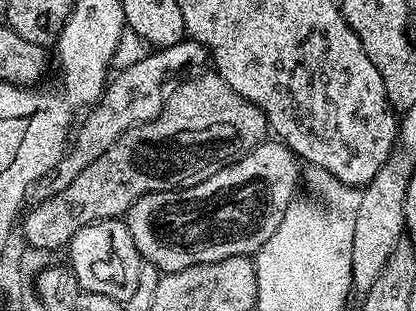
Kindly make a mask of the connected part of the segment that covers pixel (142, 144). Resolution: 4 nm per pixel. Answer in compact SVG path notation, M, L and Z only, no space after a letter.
M208 70L204 76L194 76L187 78L192 80L179 82L184 84L176 83L176 88L172 87L166 93L161 110L152 120L125 130L125 134L121 134L121 138L117 138L117 142L113 142L97 162L89 162L89 166L85 166L85 170L65 186L65 190L53 194L48 200L38 201L34 205L36 208L22 217L23 236L30 247L54 254L59 247L60 251L70 244L73 234L87 224L122 217L137 198L150 192L174 192L177 188L197 186L205 182L205 178L213 178L213 174L220 172L225 164L237 162L268 139L267 119L257 105L241 98L214 70Z

